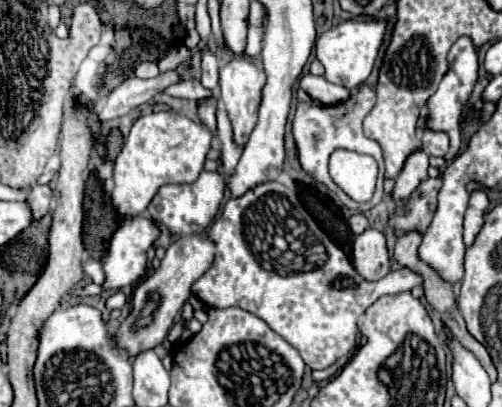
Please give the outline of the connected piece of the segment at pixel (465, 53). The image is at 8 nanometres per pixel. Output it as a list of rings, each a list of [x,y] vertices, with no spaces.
[[[460,37],[448,51],[448,73],[444,75],[438,91],[426,103],[426,117],[430,119],[428,123],[450,135],[450,149],[444,157],[446,161],[452,161],[460,151],[460,113],[470,99],[476,79],[478,79],[478,51],[468,37]]]

